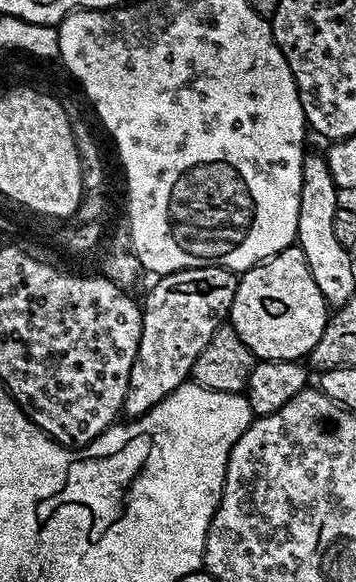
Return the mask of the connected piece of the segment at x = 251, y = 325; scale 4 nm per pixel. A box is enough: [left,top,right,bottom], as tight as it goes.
[227,246,331,361]

